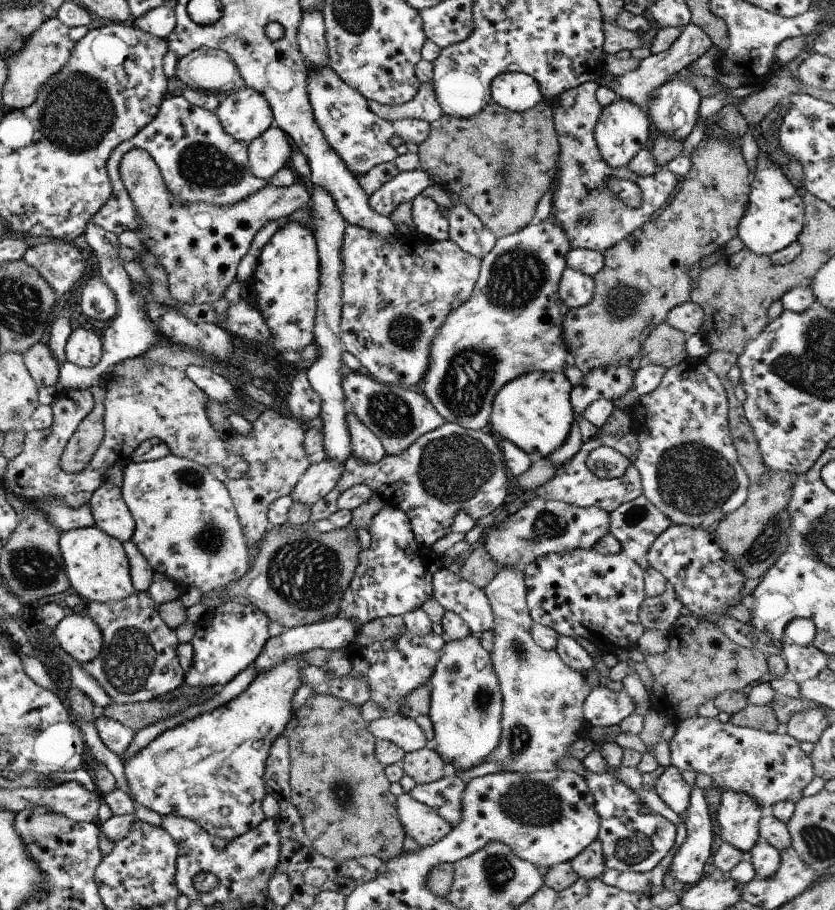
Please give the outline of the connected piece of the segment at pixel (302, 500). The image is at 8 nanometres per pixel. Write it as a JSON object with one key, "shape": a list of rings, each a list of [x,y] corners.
{"shape":[[[327,458],[310,465],[298,479],[290,496],[296,503],[311,507],[322,500],[336,486],[343,471],[343,464],[338,465]]]}

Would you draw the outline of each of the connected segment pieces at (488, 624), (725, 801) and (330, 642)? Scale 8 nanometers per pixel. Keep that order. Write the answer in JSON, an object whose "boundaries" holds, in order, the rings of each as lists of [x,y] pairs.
{"boundaries":[[[[446,567],[435,572],[432,586],[433,597],[446,611],[456,611],[468,623],[473,635],[480,637],[486,630],[493,630],[494,613],[484,589]]],[[[724,791],[717,817],[721,838],[748,855],[761,838],[759,820],[766,811],[747,794]]],[[[339,614],[330,622],[320,621],[311,625],[300,625],[285,629],[285,631],[277,637],[270,637],[260,653],[260,656],[255,660],[257,672],[261,673],[272,668],[275,664],[285,661],[287,658],[292,658],[294,655],[306,653],[313,648],[324,648],[328,650],[342,650],[356,642],[358,624],[346,616]]]]}

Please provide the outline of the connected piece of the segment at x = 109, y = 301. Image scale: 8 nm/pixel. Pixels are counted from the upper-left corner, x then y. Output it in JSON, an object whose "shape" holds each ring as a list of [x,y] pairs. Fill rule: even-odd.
{"shape":[[[98,276],[91,279],[83,288],[80,308],[82,308],[84,316],[95,321],[98,325],[104,325],[104,322],[115,317],[117,300],[115,294]]]}

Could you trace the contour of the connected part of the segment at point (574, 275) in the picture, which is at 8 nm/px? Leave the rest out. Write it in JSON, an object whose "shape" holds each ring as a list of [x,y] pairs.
{"shape":[[[566,267],[559,282],[559,295],[569,309],[587,305],[594,294],[593,277]]]}

